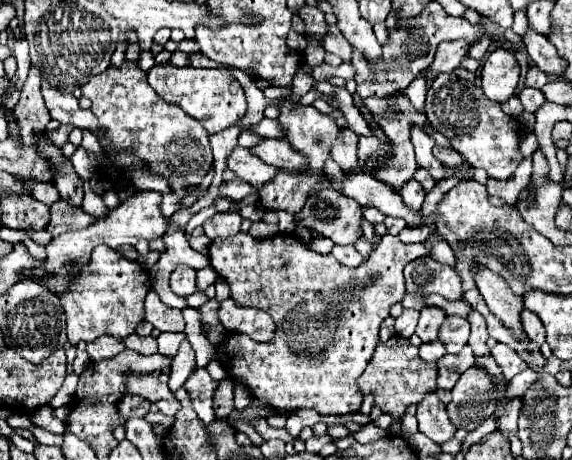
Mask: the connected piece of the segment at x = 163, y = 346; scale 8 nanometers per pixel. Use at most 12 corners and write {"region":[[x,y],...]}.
{"region":[[162,332],[157,338],[158,352],[175,356],[184,332]]}

